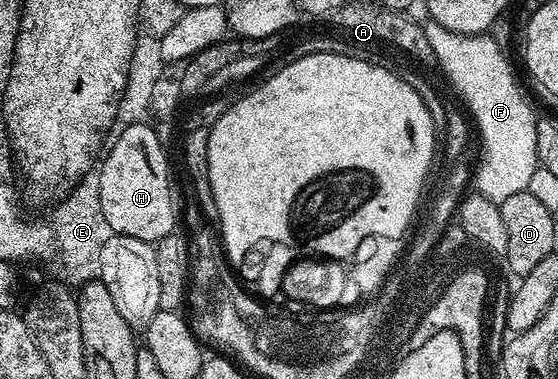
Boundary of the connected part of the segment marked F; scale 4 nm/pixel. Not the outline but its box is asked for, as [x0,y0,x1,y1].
[424,21,538,202]

